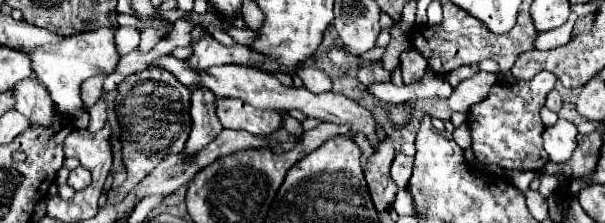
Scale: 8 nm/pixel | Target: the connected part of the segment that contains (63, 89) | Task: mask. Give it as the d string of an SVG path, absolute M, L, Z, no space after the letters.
M116 23L112 29L96 29L80 35L66 37L62 43L44 45L42 49L22 49L30 57L32 73L44 87L48 89L52 101L56 103L56 109L62 115L74 115L76 113L76 95L80 93L80 85L94 75L110 75L118 63L116 47L114 47L114 35L118 29Z

